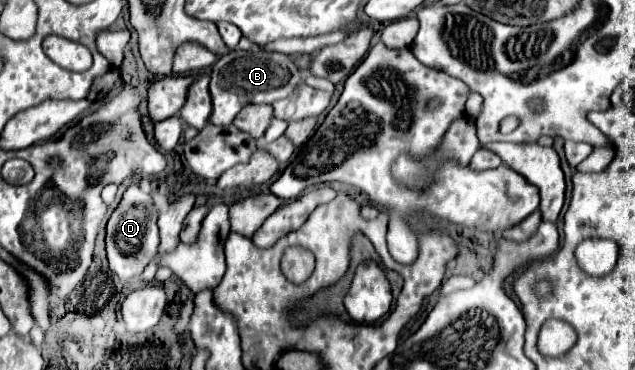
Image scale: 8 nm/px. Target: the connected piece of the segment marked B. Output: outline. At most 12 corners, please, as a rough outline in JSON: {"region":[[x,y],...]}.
{"region":[[234,49],[212,67],[210,123],[274,103],[302,75],[284,53]]}

